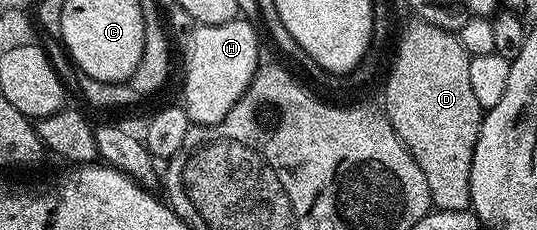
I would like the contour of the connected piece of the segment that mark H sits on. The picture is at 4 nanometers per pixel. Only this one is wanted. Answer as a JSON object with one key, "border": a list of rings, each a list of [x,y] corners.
{"border":[[[236,17],[221,25],[208,23],[196,26],[191,35],[191,56],[187,59],[187,76],[183,79],[181,106],[195,125],[220,123],[233,105],[247,91],[261,66],[260,32],[249,21]]]}

